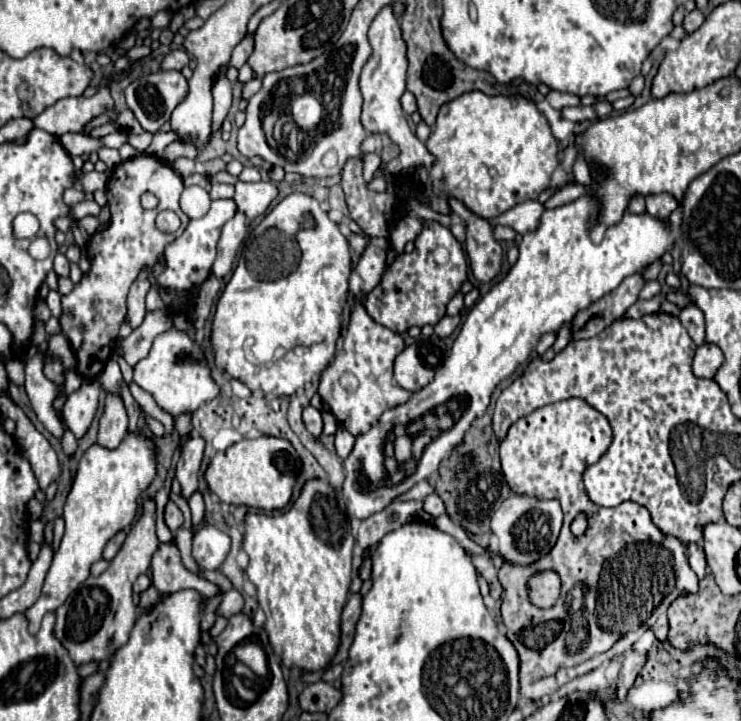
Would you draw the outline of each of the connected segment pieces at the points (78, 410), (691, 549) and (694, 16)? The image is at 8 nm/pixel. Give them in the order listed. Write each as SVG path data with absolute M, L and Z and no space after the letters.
M83 381L83 385L67 397L67 401L61 409L65 427L77 439L81 439L87 433L87 429L97 413L99 393L101 393L101 385L97 381Z
M689 543L685 555L687 555L691 569L697 573L699 579L703 579L707 573L707 563L705 563L705 553L701 551L701 543Z
M693 9L691 13L687 13L685 15L685 21L683 21L683 29L687 31L687 33L693 33L697 27L701 27L701 23L705 21L705 17L703 17L703 13L699 11L699 9Z

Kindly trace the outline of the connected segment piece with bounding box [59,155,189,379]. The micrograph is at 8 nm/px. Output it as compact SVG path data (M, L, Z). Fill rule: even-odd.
M137 155L133 159L127 159L127 161L121 161L109 175L109 181L107 181L107 205L111 209L111 219L109 219L109 225L105 229L99 229L97 233L91 235L89 239L89 245L87 245L87 257L89 257L89 263L91 263L91 269L83 275L83 279L73 287L73 291L69 295L63 295L61 299L61 307L63 307L63 313L59 317L59 323L61 323L61 331L63 335L69 339L71 343L71 349L75 351L75 357L77 357L77 373L83 377L83 379L95 379L99 377L99 373L105 369L107 361L111 359L109 353L113 353L115 349L115 339L119 335L119 329L125 321L125 301L127 301L127 293L129 293L129 287L131 283L137 279L139 271L147 269L147 273L153 271L153 265L157 261L161 261L161 265L165 265L165 249L169 243L173 243L187 227L189 223L189 217L181 211L179 207L179 195L183 191L183 179L173 171L173 167L155 157L155 155ZM149 191L153 193L157 199L159 199L159 205L153 209L153 211L147 211L141 207L141 195ZM163 209L171 209L175 211L179 217L181 217L181 227L177 233L161 233L157 227L155 227L155 217L159 211Z

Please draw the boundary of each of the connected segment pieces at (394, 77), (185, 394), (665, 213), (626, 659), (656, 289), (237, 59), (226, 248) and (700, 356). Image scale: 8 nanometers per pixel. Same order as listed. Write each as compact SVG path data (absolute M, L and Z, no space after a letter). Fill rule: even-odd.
M387 5L383 7L377 17L371 23L369 29L369 43L373 47L373 55L369 57L367 65L361 71L361 93L363 93L363 127L369 133L387 133L401 149L401 155L391 161L389 167L389 175L403 175L407 169L417 167L417 165L425 165L431 167L433 165L433 155L429 155L429 151L425 149L425 145L415 137L415 133L411 133L403 109L401 109L401 95L407 91L405 89L405 75L407 75L407 45L403 41L403 31L401 31L401 23L399 17L395 15L393 7Z
M175 327L153 341L151 353L147 359L141 359L135 365L133 381L147 393L153 395L157 405L169 415L177 417L179 413L195 411L201 403L219 395L219 387L209 375L205 355L197 343L193 343L187 333L177 331Z
M661 193L661 195L649 195L649 197L645 197L645 201L647 201L647 213L651 215L651 217L655 217L655 219L659 219L659 221L667 221L669 219L669 215L677 209L677 201L671 197L671 195L667 195L667 193Z
M625 653L623 655L623 665L621 665L621 671L619 671L619 677L615 683L615 695L613 695L613 699L617 703L623 703L627 699L627 691L635 683L635 677L641 671L643 661L645 661L645 655L641 655L641 653Z
M655 279L655 281L647 281L645 287L643 287L643 291L639 293L639 299L653 299L653 297L659 295L659 293L663 293L661 283L659 283L657 279Z
M245 37L235 49L233 49L233 57L231 57L231 63L229 65L233 65L233 67L241 67L241 65L245 65L247 63L247 57L251 55L251 51L253 51L253 37Z
M237 211L225 225L217 243L217 259L213 265L213 275L225 277L231 267L233 259L247 237L247 217L245 213Z
M705 343L701 347L697 347L695 351L695 359L693 359L693 373L697 377L715 377L717 369L721 367L723 363L723 353L717 345L711 345L711 343Z

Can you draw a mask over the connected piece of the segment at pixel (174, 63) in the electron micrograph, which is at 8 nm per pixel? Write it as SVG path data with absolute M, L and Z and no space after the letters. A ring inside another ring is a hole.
M177 49L177 51L171 51L171 53L163 59L161 69L163 69L163 71L167 71L167 69L179 69L179 71L181 71L185 65L189 65L189 55L187 55L185 49Z

